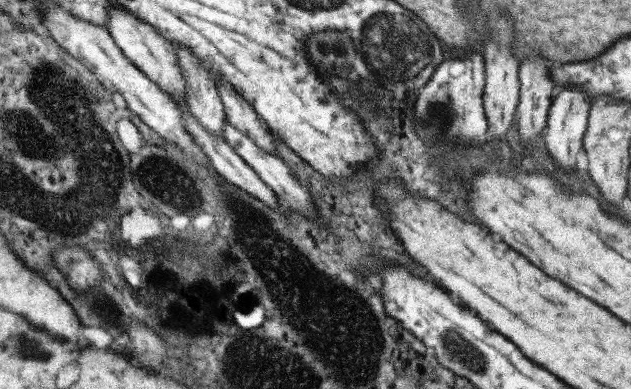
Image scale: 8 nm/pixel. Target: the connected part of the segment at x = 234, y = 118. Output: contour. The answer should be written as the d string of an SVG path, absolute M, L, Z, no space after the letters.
M217 79L216 88L223 102L226 120L242 134L251 138L261 149L277 156L272 144L271 130L259 118L249 101L233 89L233 84L225 79Z

